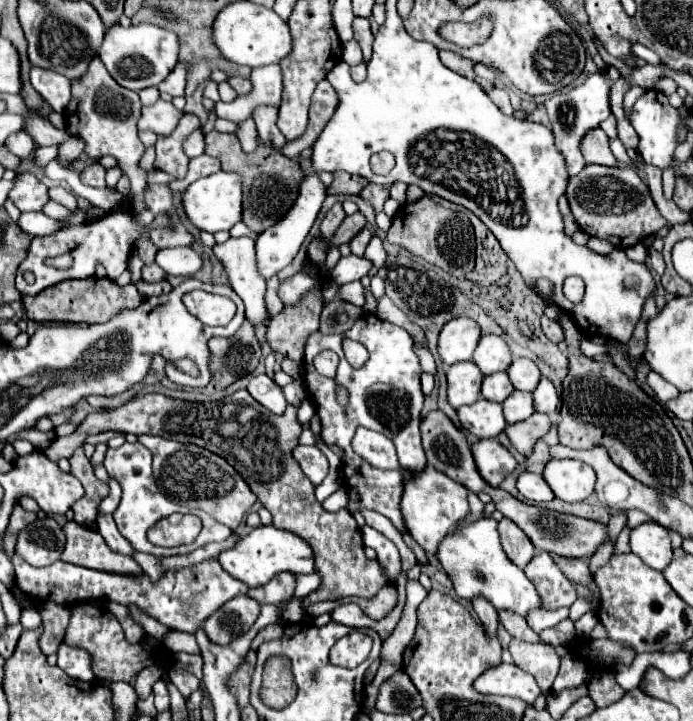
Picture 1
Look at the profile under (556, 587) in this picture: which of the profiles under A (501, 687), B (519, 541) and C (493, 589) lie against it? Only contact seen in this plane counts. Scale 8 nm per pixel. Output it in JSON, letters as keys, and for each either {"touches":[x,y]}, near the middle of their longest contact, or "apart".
{"A":"apart","B":{"touches":[530,560]},"C":{"touches":[534,587]}}

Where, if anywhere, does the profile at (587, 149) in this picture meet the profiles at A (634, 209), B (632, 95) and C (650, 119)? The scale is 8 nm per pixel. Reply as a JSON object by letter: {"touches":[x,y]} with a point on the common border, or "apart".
{"A":{"touches":[602,164]},"B":"apart","C":"apart"}

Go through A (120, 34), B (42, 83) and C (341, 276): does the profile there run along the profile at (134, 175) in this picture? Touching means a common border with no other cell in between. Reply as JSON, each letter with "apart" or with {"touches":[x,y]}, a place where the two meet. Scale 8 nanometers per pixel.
{"A":{"touches":[113,77]},"B":{"touches":[70,98]},"C":"apart"}

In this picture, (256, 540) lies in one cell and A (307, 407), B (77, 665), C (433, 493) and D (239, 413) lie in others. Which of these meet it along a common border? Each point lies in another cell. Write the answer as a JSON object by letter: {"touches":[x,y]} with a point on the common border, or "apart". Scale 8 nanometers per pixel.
{"A":"apart","B":"apart","C":"apart","D":{"touches":[301,538]}}

